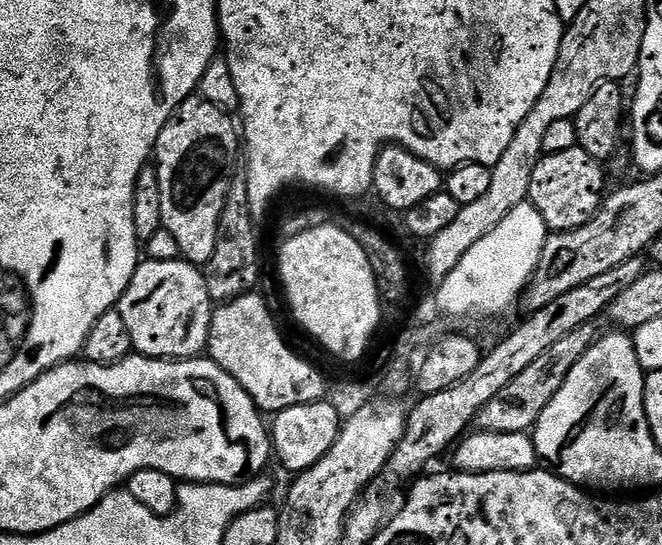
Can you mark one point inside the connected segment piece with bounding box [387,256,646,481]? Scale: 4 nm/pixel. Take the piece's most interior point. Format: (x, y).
(440, 420)

